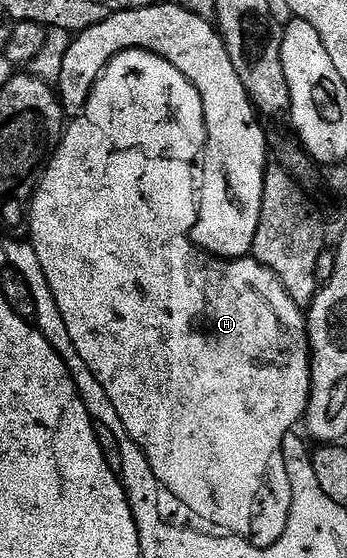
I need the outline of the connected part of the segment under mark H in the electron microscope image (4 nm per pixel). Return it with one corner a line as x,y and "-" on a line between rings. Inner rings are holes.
149,47
123,49
111,57
95,81
84,117
74,118
66,126
61,143
29,205
28,238
39,257
39,265
43,265
55,305
59,305
63,325
67,325
67,333
71,333
71,341
75,341
79,357
87,361
91,373
95,373
107,397
111,397
111,405
115,405
115,413
119,413
123,429
127,429
131,441
143,449
158,484
164,490
166,487
183,506
190,507
203,521
222,523
235,531
246,531
251,514
250,502
254,500
261,474
266,470
266,463
269,463
269,455
273,450
281,449
283,437
290,435
296,428
293,426
304,420
309,404
311,365
306,312
289,296
287,289
283,289
279,277
275,277
275,273
271,273
271,269
257,259
218,259
193,244
189,235
189,223
193,223
193,191
189,191
189,171
185,171
181,163
149,163
149,159
145,159
145,163
129,163
124,153
111,149
111,141
107,141
107,136
103,134
105,131
117,131
117,135
125,135
125,131
129,131
129,139
133,139
133,143
141,143
141,151
149,151
149,155
185,155
185,159
193,159
193,163
205,155
205,164
209,164
209,111
205,107
201,87
197,87
197,83
193,83
193,79
189,79
177,63
172,63
169,55
162,57
160,53
151,53
-
97,119
121,119
121,131
117,131
113,123
97,123

